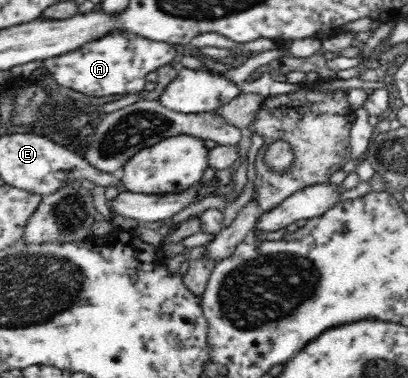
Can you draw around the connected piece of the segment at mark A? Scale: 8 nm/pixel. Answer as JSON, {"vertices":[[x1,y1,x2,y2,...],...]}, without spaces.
{"vertices":[[114,29,97,40,84,43,76,50,46,59,42,62,60,86,72,88,91,96,108,96,142,92,146,88,146,76,164,64,178,60,177,46,158,40,141,41,126,29]]}

